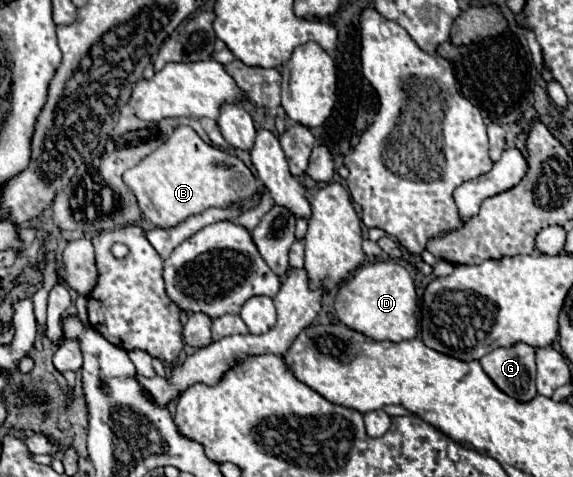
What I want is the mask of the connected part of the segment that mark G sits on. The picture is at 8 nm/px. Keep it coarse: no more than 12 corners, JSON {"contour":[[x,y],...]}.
{"contour":[[496,348],[480,360],[520,404],[536,398],[534,348]]}

